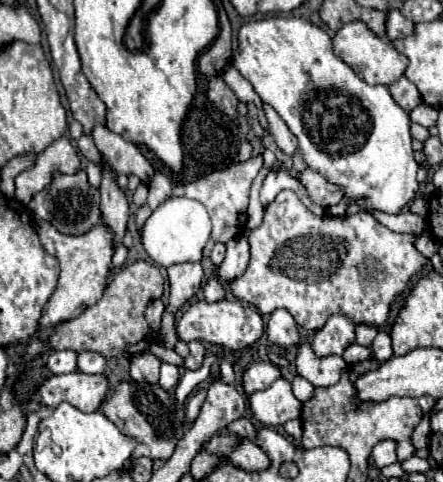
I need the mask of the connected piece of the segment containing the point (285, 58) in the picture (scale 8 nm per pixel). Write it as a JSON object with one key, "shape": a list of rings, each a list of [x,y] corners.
{"shape":[[[271,17],[271,19],[263,19],[263,21],[253,21],[253,23],[247,23],[241,27],[239,31],[239,53],[235,53],[233,57],[233,67],[253,85],[253,89],[257,91],[257,95],[261,97],[263,103],[269,103],[277,113],[279,117],[287,123],[287,127],[293,131],[293,135],[297,137],[299,141],[299,153],[303,155],[303,161],[307,163],[309,169],[321,173],[329,183],[337,185],[343,193],[345,199],[351,199],[353,205],[365,209],[365,211],[379,211],[379,213],[401,213],[407,209],[407,205],[415,199],[417,191],[419,191],[419,183],[415,179],[417,175],[417,169],[419,169],[419,163],[415,161],[413,157],[413,147],[411,147],[411,133],[409,133],[409,115],[393,101],[389,89],[385,85],[367,85],[365,81],[361,81],[357,77],[357,73],[343,61],[339,59],[335,53],[333,53],[333,47],[331,47],[331,37],[315,27],[311,21],[307,19],[301,19],[301,17]]]}

